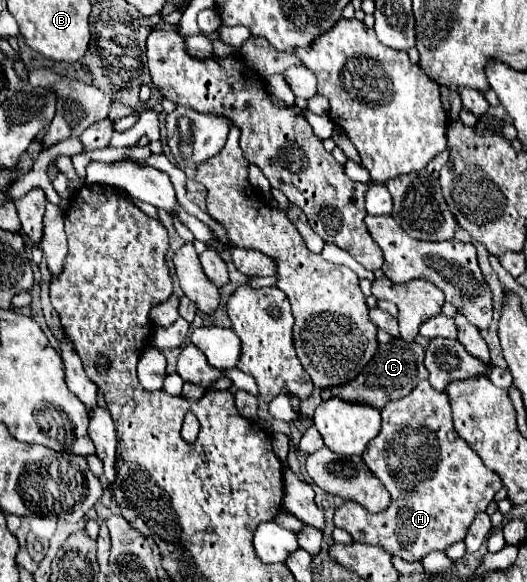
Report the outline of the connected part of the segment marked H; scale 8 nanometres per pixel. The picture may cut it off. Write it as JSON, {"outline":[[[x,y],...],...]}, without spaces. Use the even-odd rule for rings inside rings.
{"outline":[[[429,380],[419,382],[405,398],[387,402],[381,418],[381,432],[369,442],[363,462],[391,492],[393,502],[387,510],[371,514],[360,504],[347,501],[335,512],[335,526],[347,530],[357,542],[383,546],[407,562],[419,562],[429,552],[463,540],[475,514],[485,512],[503,482],[455,434],[447,394],[435,390]]]}

